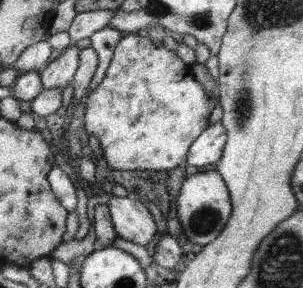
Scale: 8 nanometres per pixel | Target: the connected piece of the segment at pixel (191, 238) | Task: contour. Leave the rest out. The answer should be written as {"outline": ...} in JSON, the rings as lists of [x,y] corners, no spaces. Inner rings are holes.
{"outline":[[[215,170],[187,175],[180,188],[180,194],[174,200],[174,209],[182,225],[183,241],[204,246],[215,240],[228,223],[232,204],[226,183]]]}

